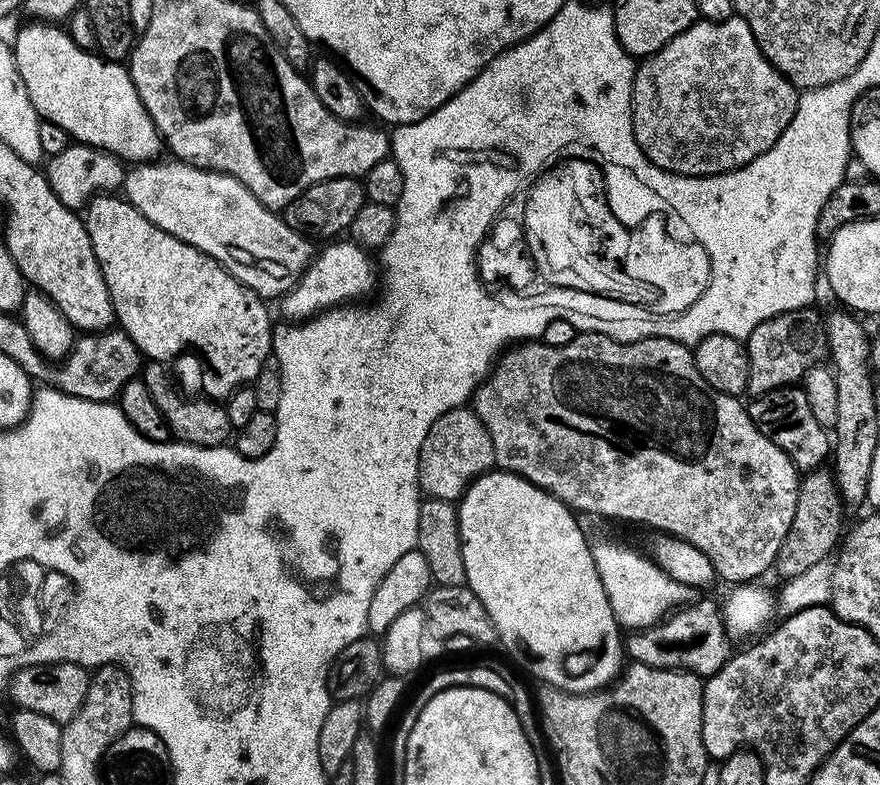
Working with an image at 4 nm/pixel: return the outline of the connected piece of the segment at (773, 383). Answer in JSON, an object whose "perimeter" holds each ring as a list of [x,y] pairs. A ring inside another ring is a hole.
{"perimeter":[[[815,307],[799,308],[790,310],[786,314],[778,314],[758,326],[746,338],[748,349],[748,390],[747,395],[755,398],[764,392],[769,392],[781,386],[792,386],[803,381],[804,375],[814,362],[820,362],[826,356],[826,337],[824,334],[824,322],[821,313],[815,312]]]}

